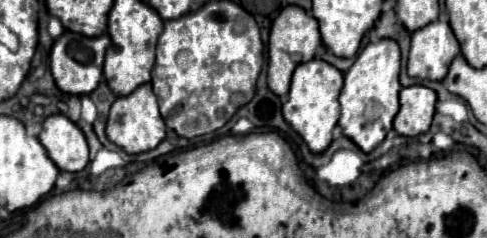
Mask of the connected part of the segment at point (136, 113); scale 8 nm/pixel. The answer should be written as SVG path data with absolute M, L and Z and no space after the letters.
M151 83L137 87L133 93L125 95L125 97L117 97L115 103L111 105L111 113L107 119L107 137L109 137L109 141L119 145L129 155L137 155L137 153L155 149L165 139L165 129L167 127L161 121L157 97L153 93Z

